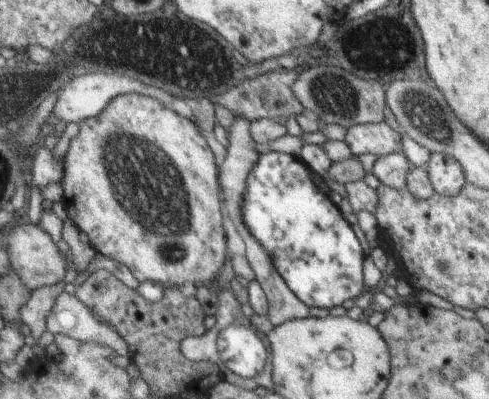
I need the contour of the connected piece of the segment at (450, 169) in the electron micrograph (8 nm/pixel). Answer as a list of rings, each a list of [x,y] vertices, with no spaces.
[[[430,153],[427,163],[427,176],[435,193],[455,196],[465,184],[461,164],[449,155]]]

